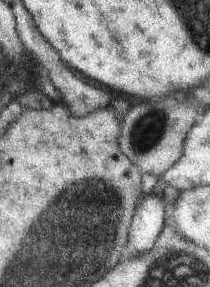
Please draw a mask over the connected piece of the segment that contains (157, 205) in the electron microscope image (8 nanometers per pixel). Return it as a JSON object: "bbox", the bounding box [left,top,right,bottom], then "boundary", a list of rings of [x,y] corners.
{"bbox":[130,194,169,258],"boundary":[[[148,194],[139,202],[130,230],[130,258],[140,256],[154,248],[160,232],[164,230],[169,207],[156,194]]]}

